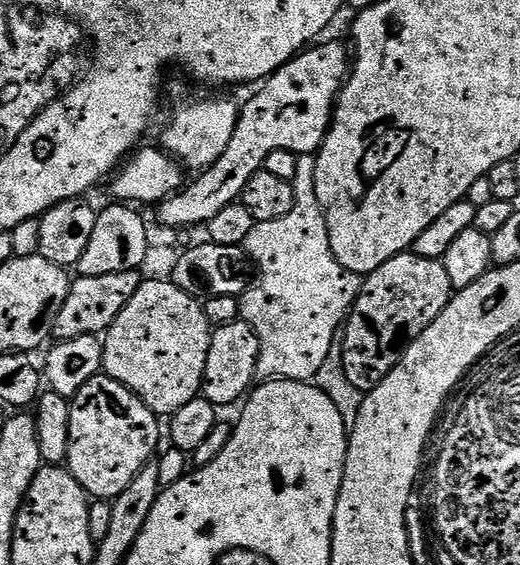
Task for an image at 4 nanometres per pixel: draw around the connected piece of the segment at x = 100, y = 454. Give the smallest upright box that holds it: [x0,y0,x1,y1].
[65,373,164,501]

